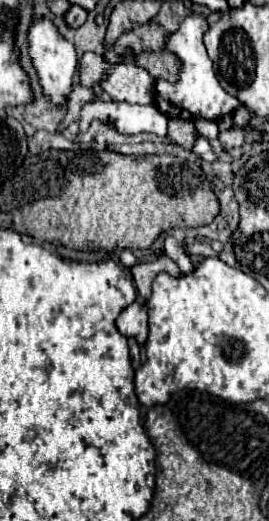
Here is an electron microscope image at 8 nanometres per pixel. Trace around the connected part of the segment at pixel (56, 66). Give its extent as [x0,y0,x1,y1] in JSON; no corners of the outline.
[29,18,77,104]

